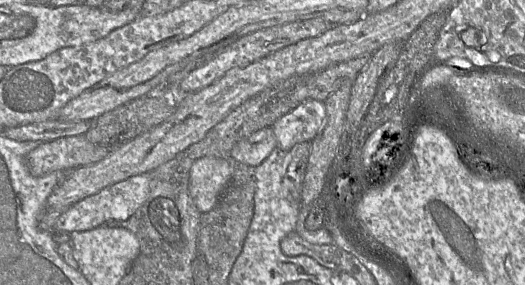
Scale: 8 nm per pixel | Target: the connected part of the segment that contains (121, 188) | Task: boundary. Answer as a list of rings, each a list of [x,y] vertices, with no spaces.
[[[142,173],[109,185],[70,206],[57,219],[55,229],[81,232],[104,225],[109,221],[127,220],[147,199],[150,191],[150,174]]]

